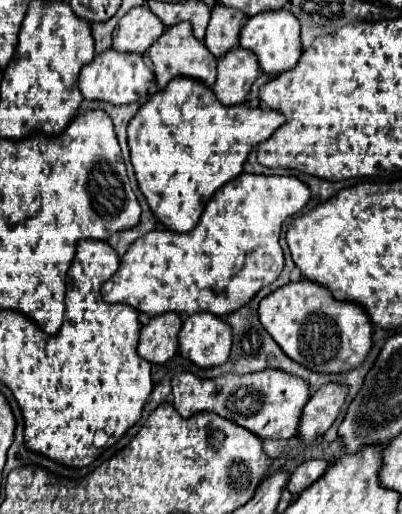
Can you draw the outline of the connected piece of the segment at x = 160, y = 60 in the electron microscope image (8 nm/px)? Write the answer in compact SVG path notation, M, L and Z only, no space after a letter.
M177 23L175 27L167 27L163 35L151 45L149 57L153 63L153 73L157 77L159 89L163 89L173 77L193 77L193 79L203 79L205 85L213 87L217 79L217 59L207 51L203 41L197 41L195 35L191 35L191 23Z

